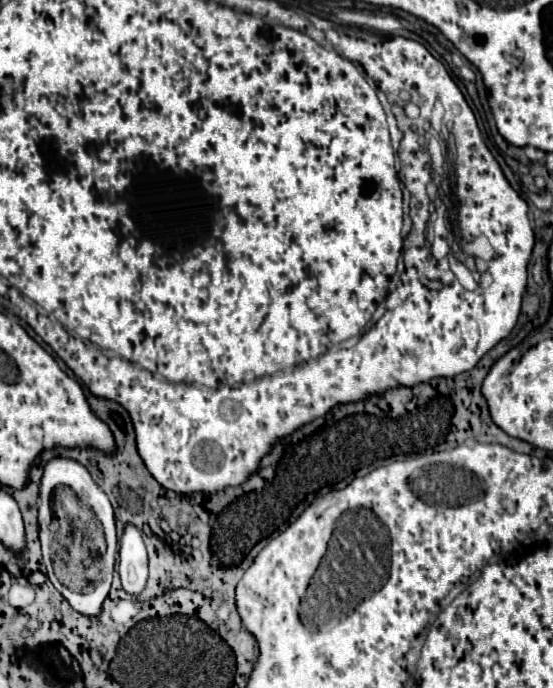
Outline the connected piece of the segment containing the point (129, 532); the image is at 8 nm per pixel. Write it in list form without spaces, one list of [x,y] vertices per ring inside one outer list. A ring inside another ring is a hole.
[[[125,524],[119,540],[119,576],[129,594],[141,594],[147,584],[147,550],[141,532],[133,524]]]

